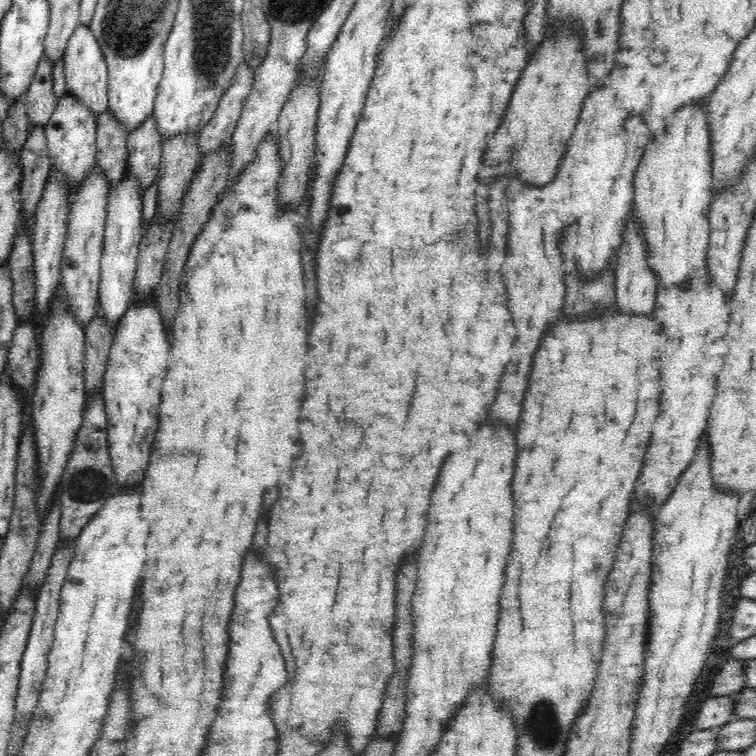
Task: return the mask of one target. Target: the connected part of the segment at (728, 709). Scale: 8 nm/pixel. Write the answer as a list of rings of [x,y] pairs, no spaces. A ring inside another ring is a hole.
[[[732,696],[709,697],[700,706],[692,724],[700,730],[718,728],[732,720],[732,712],[734,712]]]

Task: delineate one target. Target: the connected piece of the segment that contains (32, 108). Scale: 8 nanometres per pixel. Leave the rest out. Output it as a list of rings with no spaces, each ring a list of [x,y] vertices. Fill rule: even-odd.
[[[43,56],[37,67],[35,78],[24,98],[29,129],[45,129],[56,110],[57,102],[53,92],[53,66]]]

